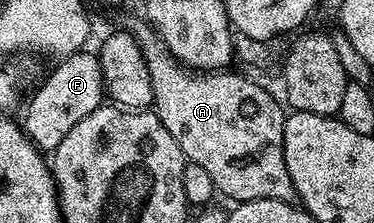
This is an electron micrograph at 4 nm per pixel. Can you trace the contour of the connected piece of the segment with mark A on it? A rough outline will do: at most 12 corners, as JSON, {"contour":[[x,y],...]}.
{"contour":[[133,26],[152,111],[221,196],[297,202],[287,114]]}

